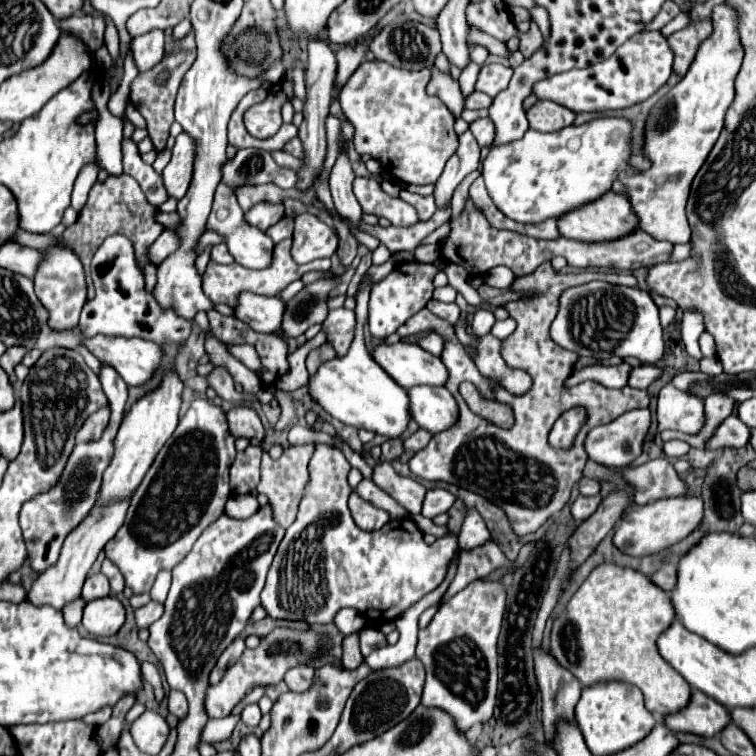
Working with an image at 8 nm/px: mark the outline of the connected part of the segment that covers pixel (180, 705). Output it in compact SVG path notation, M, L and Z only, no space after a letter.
M170 690L170 696L168 696L168 710L170 714L174 714L176 718L184 718L188 714L188 702L186 702L186 696L178 690Z

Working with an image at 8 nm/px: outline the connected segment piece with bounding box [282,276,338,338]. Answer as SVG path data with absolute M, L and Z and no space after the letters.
M336 276L332 280L318 280L314 284L306 284L306 288L298 296L286 302L286 314L282 324L284 336L296 338L304 334L308 326L322 324L328 314L328 308L326 308L328 292L336 284L338 284Z

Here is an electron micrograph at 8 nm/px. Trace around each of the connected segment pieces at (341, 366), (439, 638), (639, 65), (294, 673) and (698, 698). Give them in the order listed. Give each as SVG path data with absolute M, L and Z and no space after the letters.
M364 276L356 296L355 314L358 318L358 326L355 328L350 352L342 358L324 362L318 368L318 372L310 376L310 394L330 416L338 418L340 422L370 430L388 440L396 440L406 432L408 424L412 422L410 398L408 392L402 386L398 386L384 372L384 368L380 368L380 364L372 358L372 354L364 346L364 326L368 318L370 290L369 278Z
M474 580L464 590L460 590L456 596L452 596L446 604L438 608L432 622L418 632L416 645L416 658L424 664L426 671L426 684L422 694L424 706L436 706L452 714L456 720L456 726L466 732L470 726L478 722L486 722L492 716L494 702L496 702L496 688L498 688L498 640L502 616L504 616L504 600L506 600L506 588L492 580Z
M642 32L624 42L608 60L590 68L554 74L540 84L534 84L534 96L540 100L552 100L572 112L622 110L650 98L660 86L664 86L672 72L672 60L672 50L660 32Z
M296 666L296 668L286 672L284 682L288 684L290 690L304 692L304 690L308 690L312 686L312 676L314 676L314 668L312 666Z
M692 690L692 700L684 712L670 714L664 722L672 732L690 732L702 738L714 738L720 734L720 728L730 724L730 710L710 700L704 692Z

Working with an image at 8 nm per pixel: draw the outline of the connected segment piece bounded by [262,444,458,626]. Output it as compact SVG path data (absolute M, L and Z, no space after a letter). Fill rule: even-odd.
M316 444L308 472L310 472L310 482L304 488L298 516L294 524L286 528L286 534L280 542L280 548L274 556L274 562L270 566L270 572L262 590L262 606L266 608L268 616L306 620L310 626L316 626L316 624L330 624L334 614L340 608L348 606L358 610L370 622L388 622L388 620L396 620L424 594L438 588L438 584L444 580L448 562L458 546L456 536L444 536L444 538L438 538L434 544L426 544L420 528L412 518L390 520L384 528L374 532L366 532L358 528L348 508L348 498L352 494L352 488L348 484L350 464L336 446ZM320 570L324 572L324 578L326 578L324 600L320 600Z

